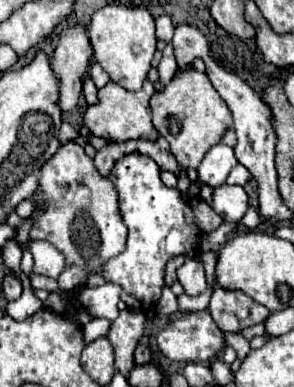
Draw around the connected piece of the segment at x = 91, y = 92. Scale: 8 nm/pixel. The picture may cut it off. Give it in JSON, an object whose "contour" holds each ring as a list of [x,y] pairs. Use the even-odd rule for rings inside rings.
{"contour":[[[87,78],[83,82],[83,96],[87,100],[87,104],[97,104],[99,98],[97,98],[97,86],[91,82],[91,78]]]}

